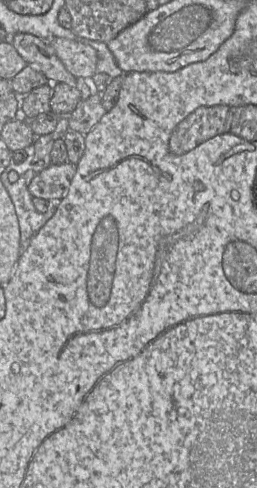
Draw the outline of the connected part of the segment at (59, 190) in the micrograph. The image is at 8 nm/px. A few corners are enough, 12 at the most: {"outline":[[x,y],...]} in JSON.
{"outline":[[50,164],[28,186],[33,197],[58,202],[76,166]]}

